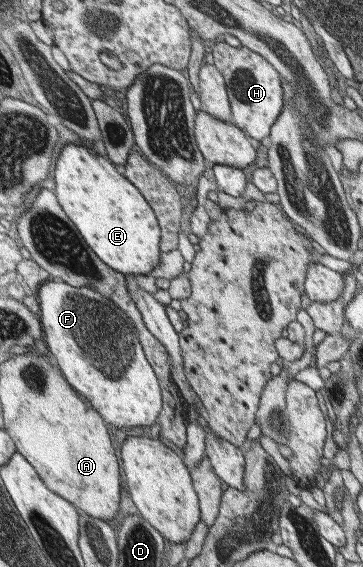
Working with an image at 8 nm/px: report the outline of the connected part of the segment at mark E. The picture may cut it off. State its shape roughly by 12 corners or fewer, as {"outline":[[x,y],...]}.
{"outline":[[67,145],[62,208],[126,276],[162,263],[158,214],[89,145]]}

